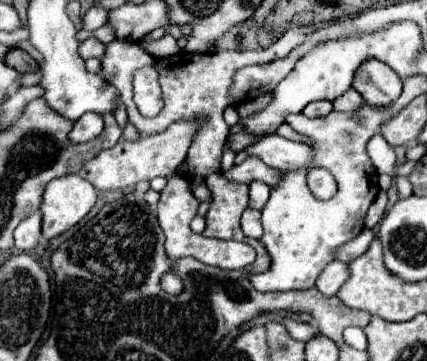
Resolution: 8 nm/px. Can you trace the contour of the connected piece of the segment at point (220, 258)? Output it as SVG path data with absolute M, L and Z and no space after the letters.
M174 175L168 179L168 185L160 193L158 203L158 223L166 235L166 253L170 259L182 259L182 257L194 257L206 265L218 266L218 269L242 269L244 265L250 265L256 257L254 249L248 243L238 241L223 241L215 238L207 238L190 229L190 221L196 217L200 201L194 197L190 189L190 177Z

